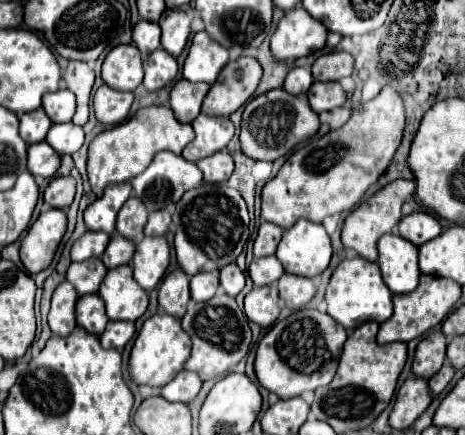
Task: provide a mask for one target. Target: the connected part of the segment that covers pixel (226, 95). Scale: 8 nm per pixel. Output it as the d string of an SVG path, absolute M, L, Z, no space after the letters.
M239 57L229 61L217 81L211 85L203 101L203 111L207 115L229 117L253 95L261 75L263 69L253 57Z

